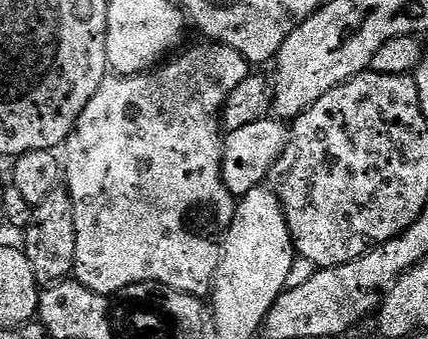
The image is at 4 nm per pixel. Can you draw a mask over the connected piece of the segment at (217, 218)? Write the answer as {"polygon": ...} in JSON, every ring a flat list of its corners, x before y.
{"polygon":[[202,43,195,45,188,53,180,57,172,56,166,63,150,70,139,73,135,77,120,77,109,75,97,87,97,95,89,99,85,111,75,124,75,130,67,136,65,150,67,149,67,161,65,157,65,188,73,199,73,219,77,227,77,251,75,252,75,264,83,274,78,274,77,279,95,293,114,295,122,294,133,283,143,281,160,281,175,289,178,293,194,293,203,295,212,288,215,279,215,270,219,268,221,256,221,238,231,226,231,220,235,217,237,208,236,198,225,187,223,182,223,137,219,133,219,121,215,115,226,106,227,97,238,85,245,83,245,79,252,76,253,69,246,57,228,45,218,43]]}

